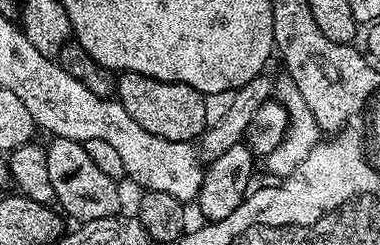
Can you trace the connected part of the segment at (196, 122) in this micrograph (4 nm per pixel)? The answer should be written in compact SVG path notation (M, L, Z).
M122 72L117 76L115 98L147 130L159 138L193 142L205 131L207 114L204 113L205 97L199 90L179 82L163 82L138 72Z

